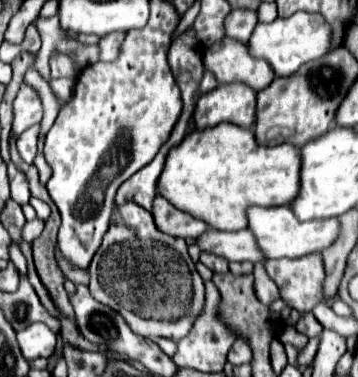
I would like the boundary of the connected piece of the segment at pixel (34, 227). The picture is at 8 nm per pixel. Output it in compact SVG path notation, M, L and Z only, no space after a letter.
M34 219L34 221L28 221L26 225L24 225L24 231L22 231L22 239L24 241L28 241L28 243L32 243L36 237L40 237L40 233L42 233L42 229L44 229L45 223L40 223L40 220Z

